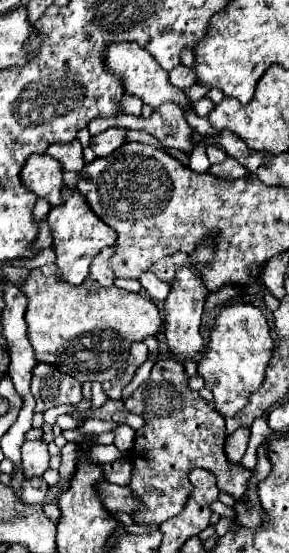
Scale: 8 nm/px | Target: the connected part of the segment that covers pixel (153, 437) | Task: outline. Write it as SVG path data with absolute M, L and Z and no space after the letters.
M165 357L157 361L151 377L125 401L127 411L141 415L143 419L149 417L145 419L145 425L137 429L133 451L127 455L133 467L131 483L127 487L131 489L131 495L143 503L141 509L131 513L137 525L161 525L177 515L191 493L187 475L195 467L211 471L217 477L219 489L231 493L235 499L245 499L247 481L253 477L253 471L227 461L223 455L225 421L215 411L213 403L187 387L187 379L189 377L177 359Z

